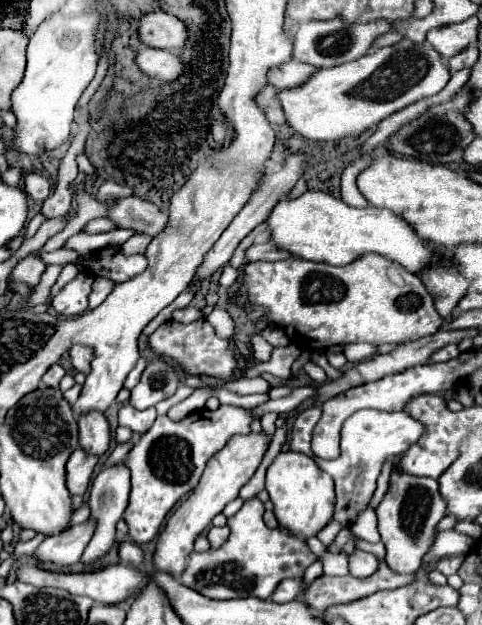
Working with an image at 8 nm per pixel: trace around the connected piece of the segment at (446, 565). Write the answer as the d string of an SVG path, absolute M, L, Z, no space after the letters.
M450 556L450 558L442 558L438 564L436 564L436 570L442 572L444 576L450 576L450 574L456 574L460 564L464 562L462 556Z

